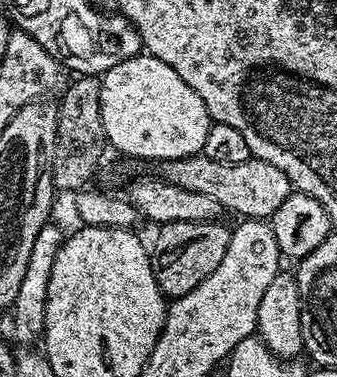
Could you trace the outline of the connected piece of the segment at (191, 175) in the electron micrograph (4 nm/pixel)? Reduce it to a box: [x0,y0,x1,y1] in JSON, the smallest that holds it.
[157,153,293,220]

